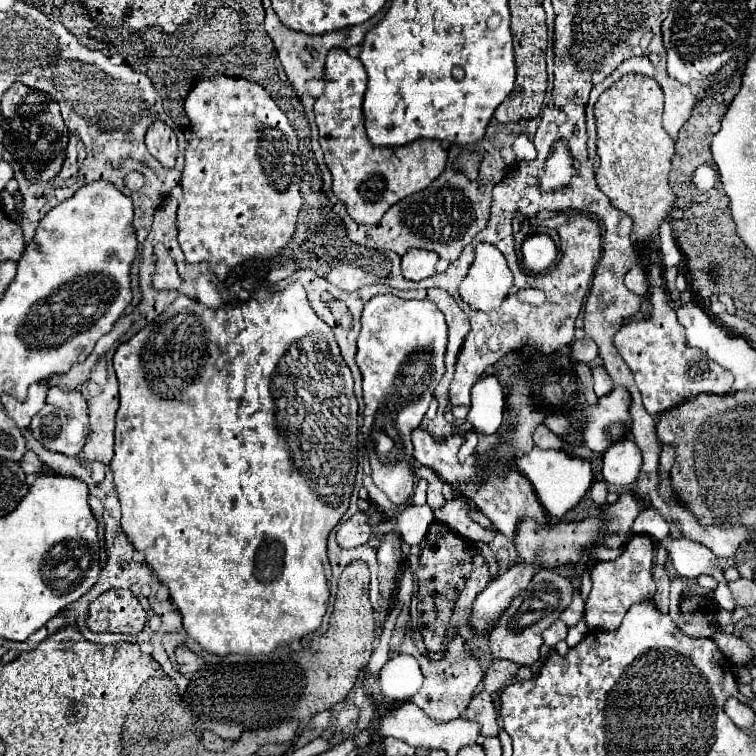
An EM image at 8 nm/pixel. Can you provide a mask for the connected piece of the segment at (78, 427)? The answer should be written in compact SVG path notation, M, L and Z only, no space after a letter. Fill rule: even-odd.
M52 387L48 389L48 397L46 403L42 407L42 411L32 419L30 423L30 431L34 435L36 441L40 441L46 449L50 451L58 451L64 455L76 455L88 435L88 411L86 411L86 401L82 399L80 391L62 391L60 387Z

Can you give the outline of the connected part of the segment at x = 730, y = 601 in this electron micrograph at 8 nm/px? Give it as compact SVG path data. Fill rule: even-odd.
M718 585L718 589L716 589L714 593L716 593L716 601L718 601L718 605L720 605L722 609L734 611L736 603L734 603L734 597L732 597L732 593L730 593L730 589L728 589L726 585Z

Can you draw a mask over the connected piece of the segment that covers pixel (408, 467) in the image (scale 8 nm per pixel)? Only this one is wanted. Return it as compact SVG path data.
M374 295L362 311L362 331L358 335L356 363L364 377L364 443L370 457L372 479L388 495L388 499L402 507L414 493L414 447L412 431L420 427L428 411L434 389L444 373L444 353L448 343L448 325L444 315L430 301L404 301L394 295Z

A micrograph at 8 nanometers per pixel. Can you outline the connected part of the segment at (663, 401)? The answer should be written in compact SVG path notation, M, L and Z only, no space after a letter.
M650 287L648 303L652 319L630 321L614 335L614 345L634 375L646 411L652 417L658 417L700 393L726 393L726 387L730 387L730 375L726 375L726 371L722 371L716 363L710 363L702 351L686 345L684 328L670 305L668 291L664 287Z

